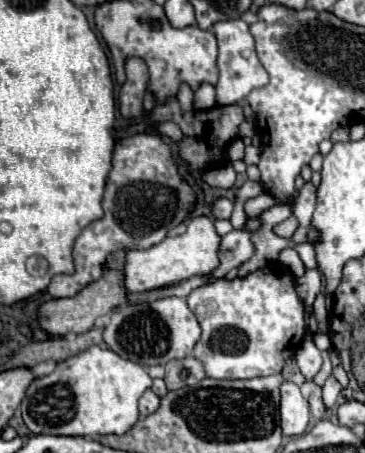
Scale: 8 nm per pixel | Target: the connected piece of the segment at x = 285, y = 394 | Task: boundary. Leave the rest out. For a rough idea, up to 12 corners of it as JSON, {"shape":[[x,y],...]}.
{"shape":[[284,382],[280,426],[300,436],[310,424],[310,410],[292,382]]}

